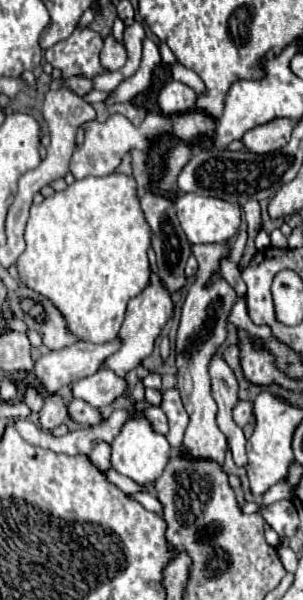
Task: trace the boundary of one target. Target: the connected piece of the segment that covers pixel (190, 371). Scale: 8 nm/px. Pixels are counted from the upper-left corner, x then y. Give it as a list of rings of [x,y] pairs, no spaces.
[[[196,244],[192,246],[192,252],[200,264],[198,276],[194,286],[190,286],[186,302],[182,306],[182,318],[180,328],[176,334],[176,368],[178,368],[178,392],[182,396],[182,404],[190,416],[190,424],[186,428],[184,442],[180,446],[180,454],[186,454],[186,458],[206,458],[214,460],[218,464],[224,464],[228,442],[226,436],[220,432],[216,424],[216,402],[210,392],[210,374],[208,364],[212,354],[218,352],[220,344],[226,338],[226,320],[230,314],[232,304],[236,302],[236,292],[232,286],[224,280],[218,280],[210,288],[204,288],[204,282],[218,270],[220,258],[228,254],[226,244]]]

